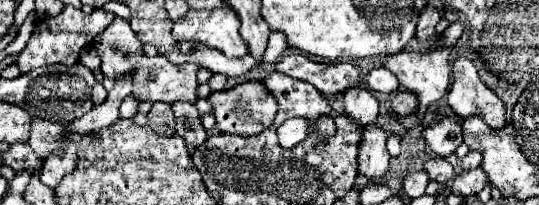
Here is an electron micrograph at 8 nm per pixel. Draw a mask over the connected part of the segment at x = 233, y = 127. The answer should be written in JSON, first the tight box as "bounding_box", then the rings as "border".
{"bounding_box":[207,79,277,137],"border":[[[259,79],[245,81],[241,85],[225,89],[225,91],[213,91],[207,97],[207,101],[213,105],[213,115],[215,115],[215,121],[217,121],[215,127],[221,133],[245,135],[245,137],[247,135],[257,135],[257,133],[265,131],[277,115],[277,101]]]}

